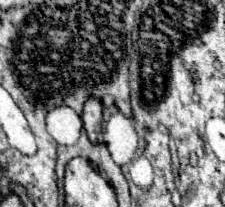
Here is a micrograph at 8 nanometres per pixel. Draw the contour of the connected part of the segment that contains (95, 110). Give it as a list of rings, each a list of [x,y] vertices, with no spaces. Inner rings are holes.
[[[88,97],[84,111],[82,111],[82,121],[84,121],[84,127],[86,127],[90,141],[96,143],[100,139],[100,133],[102,133],[102,127],[100,127],[100,123],[102,123],[102,101],[98,97]]]

